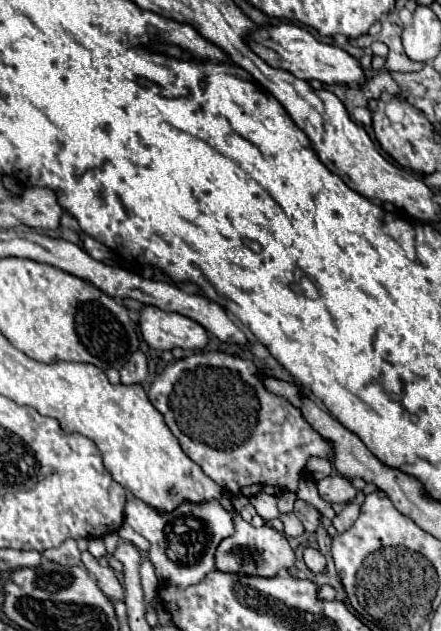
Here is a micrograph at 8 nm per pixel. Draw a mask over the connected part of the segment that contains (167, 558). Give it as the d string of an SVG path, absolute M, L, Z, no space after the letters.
M128 498L124 520L140 532L148 542L148 558L154 564L156 576L162 584L188 588L198 584L208 572L214 570L214 552L222 538L234 532L230 514L218 502L190 504L184 502L170 514L160 514L138 498Z

